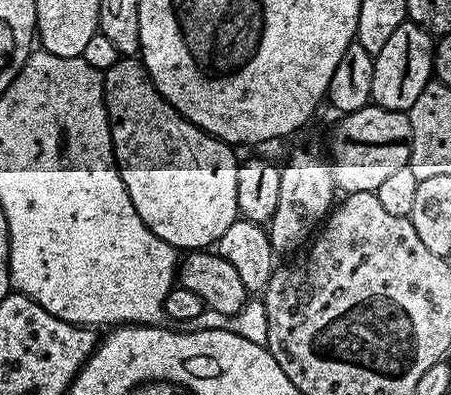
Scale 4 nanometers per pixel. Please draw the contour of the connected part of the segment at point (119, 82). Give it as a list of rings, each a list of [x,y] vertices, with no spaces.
[[[124,56],[104,75],[104,106],[108,109],[108,123],[112,133],[112,155],[120,170],[122,184],[130,192],[130,200],[144,223],[162,240],[180,252],[211,247],[222,232],[230,228],[238,217],[238,157],[237,151],[187,122],[156,90],[147,70],[135,57]]]

